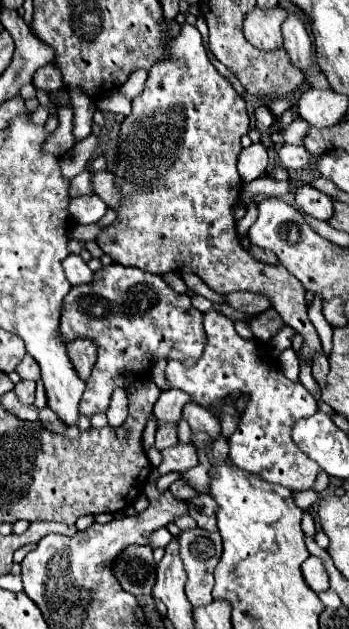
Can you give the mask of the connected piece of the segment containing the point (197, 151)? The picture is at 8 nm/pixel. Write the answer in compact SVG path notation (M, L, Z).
M185 23L181 26L178 37L169 43L168 57L162 59L162 61L158 61L158 63L150 69L148 79L146 79L146 83L144 83L144 91L142 91L138 97L132 99L132 113L130 113L130 115L122 121L122 125L120 125L120 133L118 133L118 159L116 159L116 163L114 163L114 167L112 167L114 185L116 185L116 187L120 189L120 193L122 193L120 203L118 203L118 207L116 207L116 213L118 213L116 223L118 223L118 225L112 223L112 225L104 227L104 229L98 233L96 243L98 243L98 247L100 247L106 255L110 255L110 257L112 257L116 263L120 263L120 265L138 267L138 269L144 269L144 271L154 273L154 275L164 275L164 273L170 273L170 271L174 271L174 273L178 273L178 275L182 275L182 273L194 273L194 275L198 275L210 289L214 289L216 293L222 293L222 295L228 295L228 293L234 293L234 291L264 293L264 295L272 301L274 309L284 317L286 325L294 327L294 329L302 335L304 345L302 345L302 349L300 349L300 353L298 353L300 359L304 359L306 363L312 363L312 357L314 357L316 353L320 353L320 339L318 339L318 333L316 333L314 325L312 325L310 319L308 319L308 313L306 313L308 307L306 307L306 303L304 303L304 289L302 289L300 281L296 281L296 277L292 277L282 265L266 265L266 263L262 263L262 261L256 261L256 259L240 245L240 239L238 239L238 233L236 233L234 205L238 203L240 193L242 193L242 185L240 185L242 179L240 179L240 175L238 175L238 171L236 171L236 161L238 161L238 155L240 155L240 151L242 151L240 137L242 137L244 133L248 133L248 123L250 123L250 119L248 119L248 113L246 113L246 103L244 103L244 99L234 91L232 83L230 83L226 77L222 77L222 75L216 71L216 67L210 63L210 59L208 59L208 55L206 55L206 51L204 51L202 35L198 29L193 25Z

